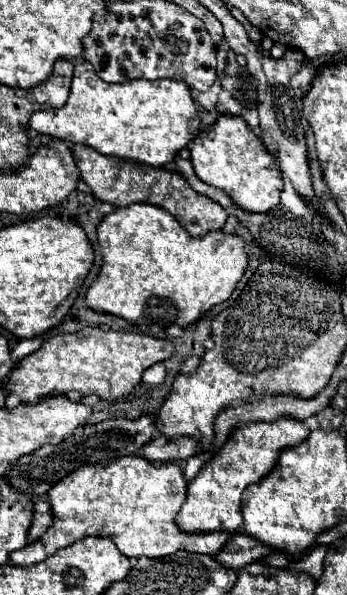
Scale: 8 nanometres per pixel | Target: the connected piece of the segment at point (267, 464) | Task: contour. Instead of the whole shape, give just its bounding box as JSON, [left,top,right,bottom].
[175,421,309,533]

